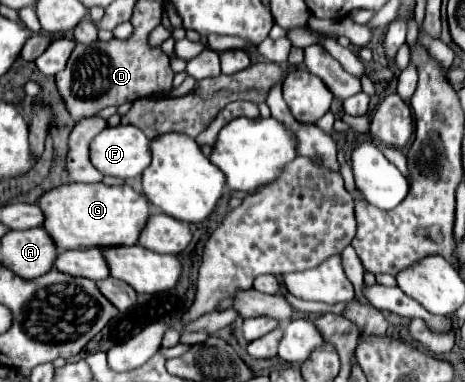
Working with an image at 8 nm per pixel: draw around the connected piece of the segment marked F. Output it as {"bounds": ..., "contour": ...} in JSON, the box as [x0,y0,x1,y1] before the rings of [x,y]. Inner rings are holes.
{"bounds":[89,125,151,177],"contour":[[[133,125],[105,127],[89,149],[93,167],[111,177],[137,177],[151,163],[149,139]]]}

